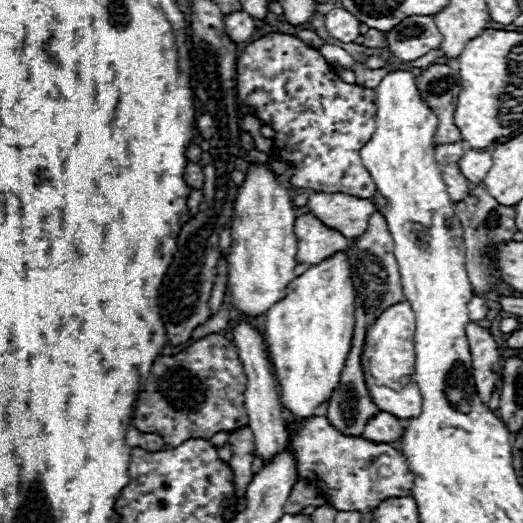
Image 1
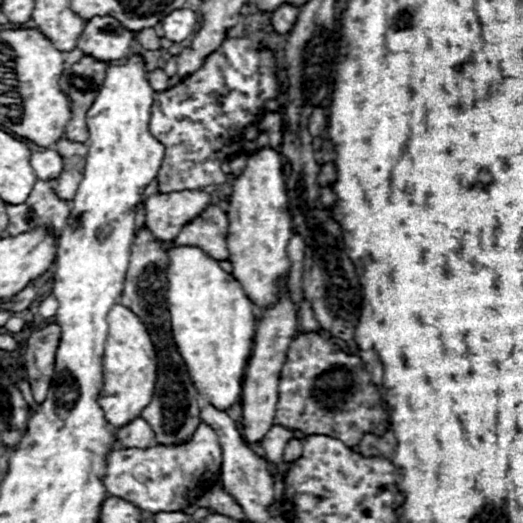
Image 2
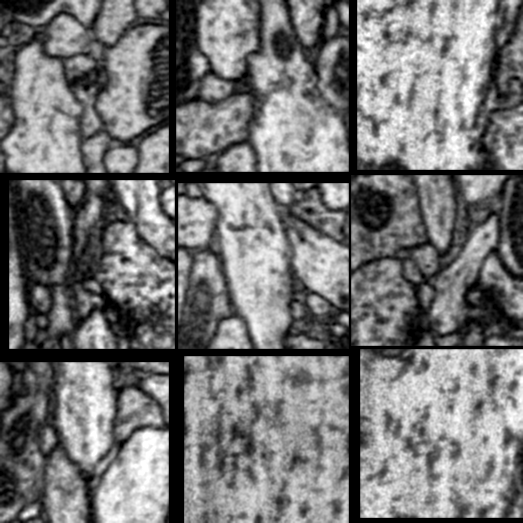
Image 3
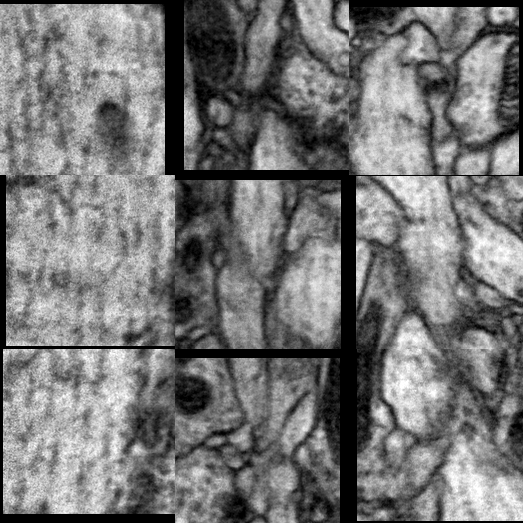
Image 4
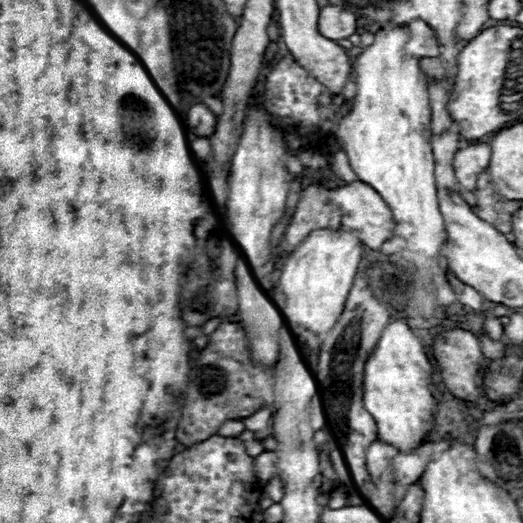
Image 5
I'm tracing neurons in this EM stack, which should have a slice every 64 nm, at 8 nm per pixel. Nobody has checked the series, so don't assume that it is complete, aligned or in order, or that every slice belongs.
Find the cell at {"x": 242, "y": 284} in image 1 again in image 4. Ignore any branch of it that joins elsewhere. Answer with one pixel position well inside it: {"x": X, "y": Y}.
{"x": 256, "y": 204}

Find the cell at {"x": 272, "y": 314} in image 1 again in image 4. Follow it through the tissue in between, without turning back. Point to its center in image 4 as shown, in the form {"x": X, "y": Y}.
{"x": 313, "y": 291}

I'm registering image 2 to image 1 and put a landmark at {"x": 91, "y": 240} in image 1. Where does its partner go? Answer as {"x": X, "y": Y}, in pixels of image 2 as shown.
{"x": 431, "y": 240}

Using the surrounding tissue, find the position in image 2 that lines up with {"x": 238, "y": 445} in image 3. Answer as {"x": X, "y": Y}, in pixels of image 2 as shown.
{"x": 468, "y": 90}

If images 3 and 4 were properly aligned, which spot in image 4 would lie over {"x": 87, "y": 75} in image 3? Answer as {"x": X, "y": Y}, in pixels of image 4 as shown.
{"x": 438, "y": 84}

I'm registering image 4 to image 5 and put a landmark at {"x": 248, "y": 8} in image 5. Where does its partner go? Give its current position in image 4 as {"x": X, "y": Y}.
{"x": 262, "y": 1}

